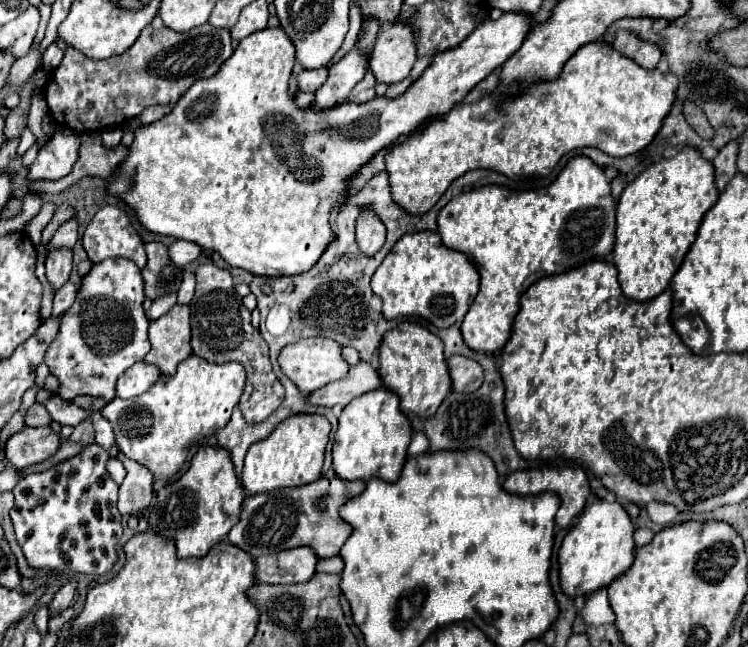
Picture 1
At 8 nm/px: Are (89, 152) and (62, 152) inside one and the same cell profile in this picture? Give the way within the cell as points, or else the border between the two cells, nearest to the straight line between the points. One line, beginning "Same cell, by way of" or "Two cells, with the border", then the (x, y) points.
Two cells, with the border (32, 182), (58, 181), (68, 176), (68, 174), (72, 172), (75, 163), (78, 161), (80, 146)

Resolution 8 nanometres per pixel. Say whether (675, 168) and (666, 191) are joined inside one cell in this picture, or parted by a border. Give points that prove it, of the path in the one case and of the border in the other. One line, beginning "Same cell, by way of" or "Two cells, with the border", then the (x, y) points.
Same cell, by way of (672, 180)

